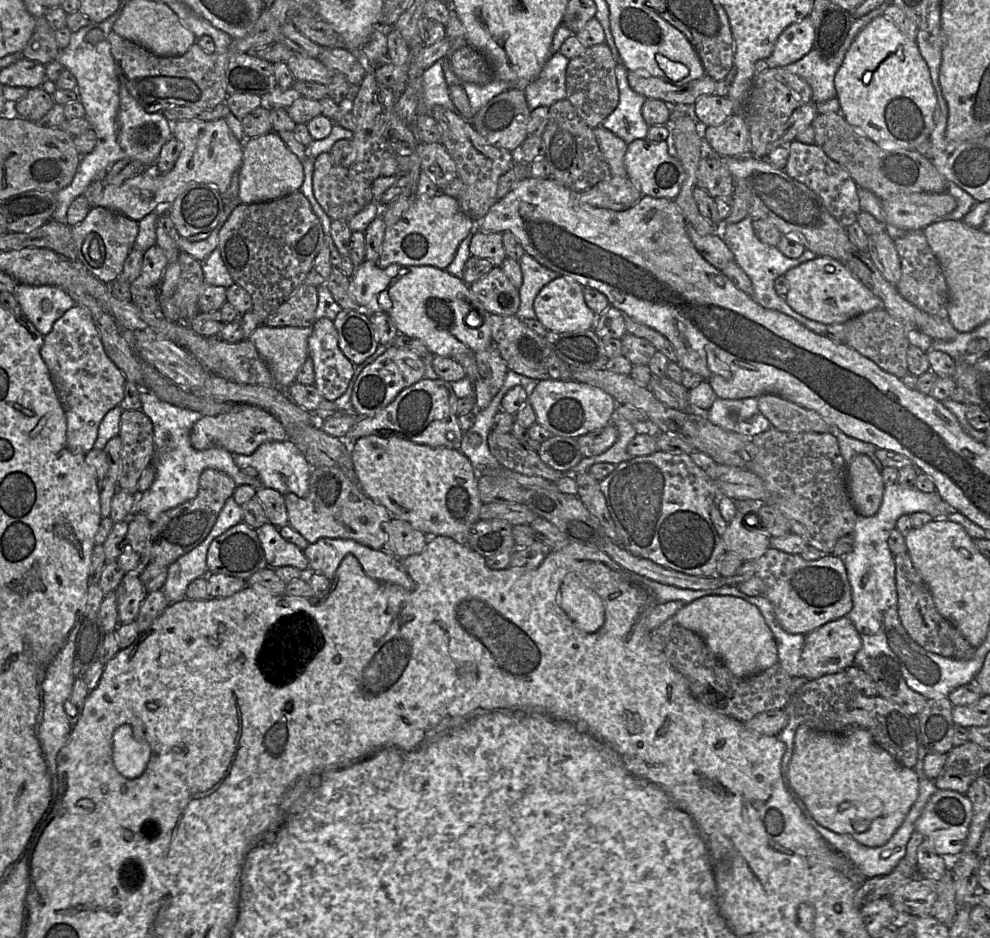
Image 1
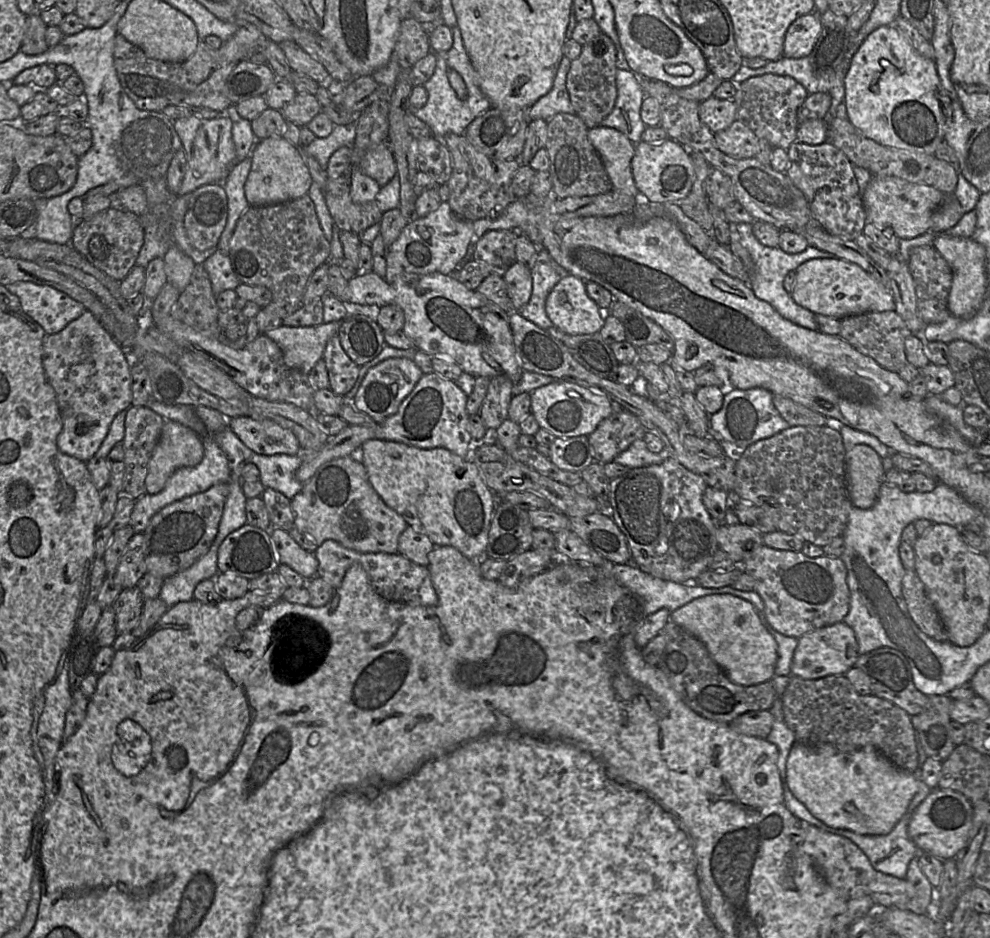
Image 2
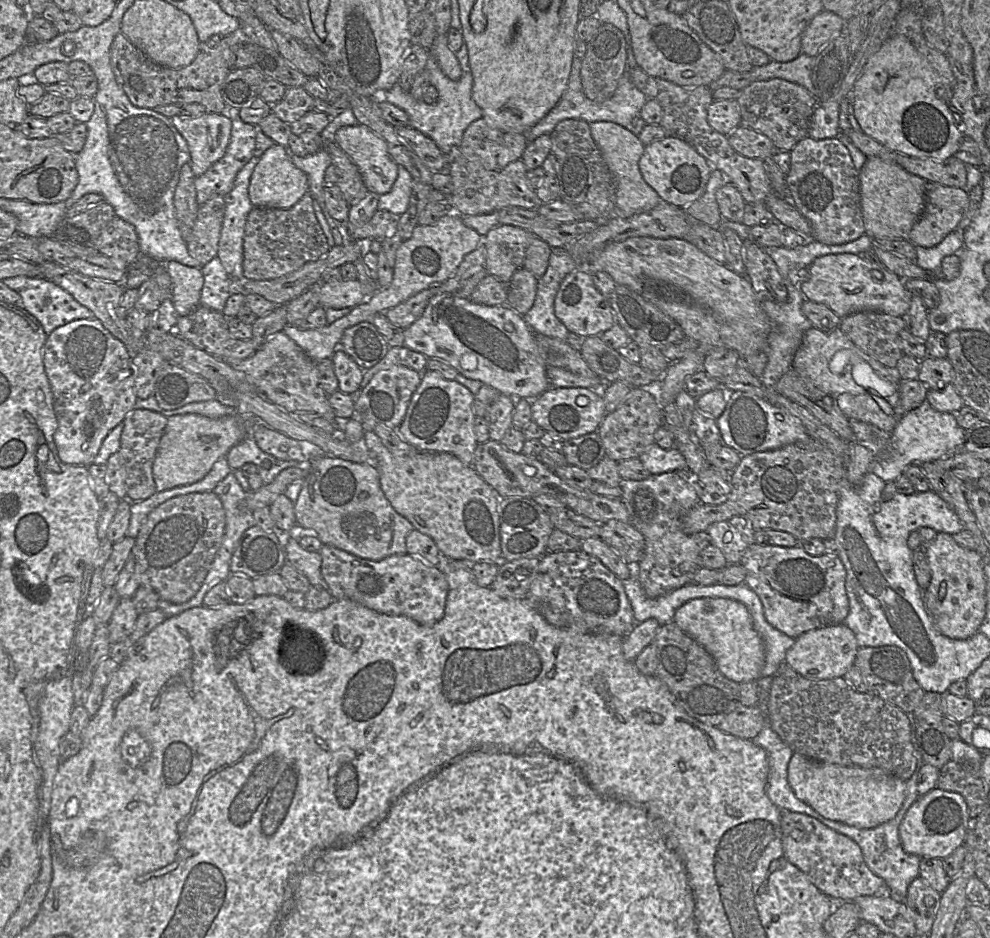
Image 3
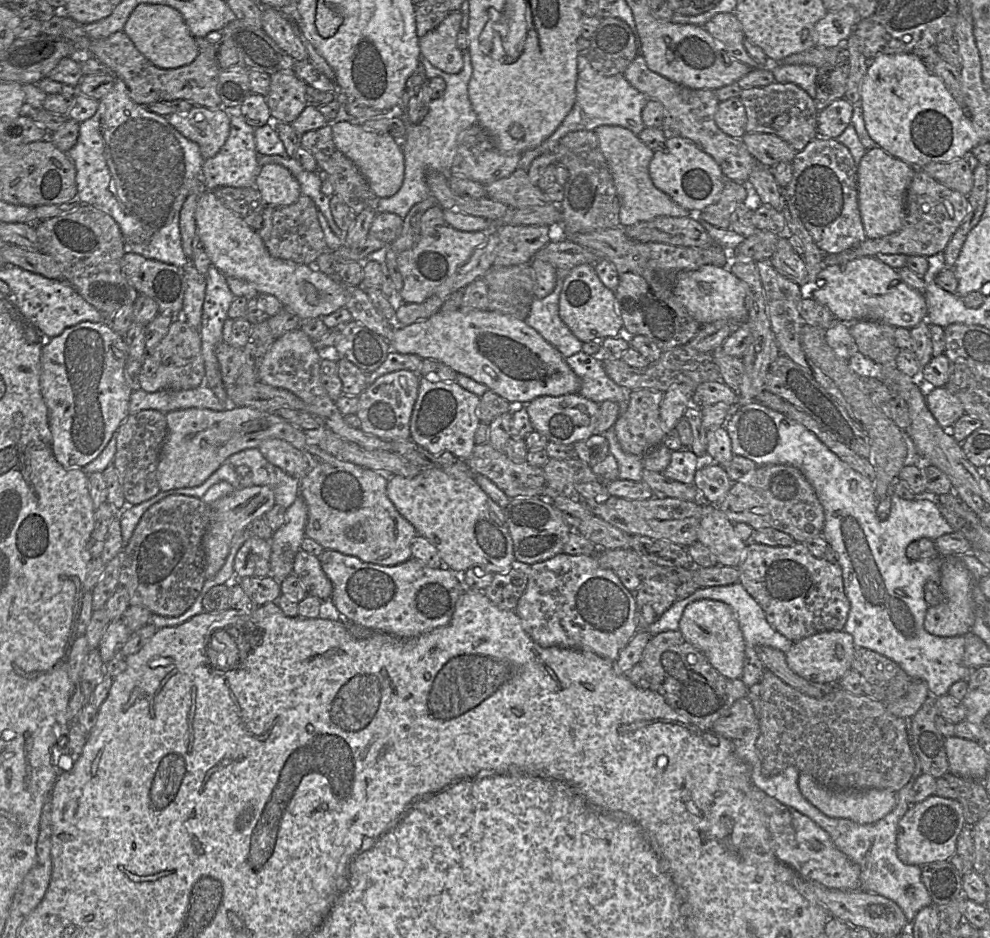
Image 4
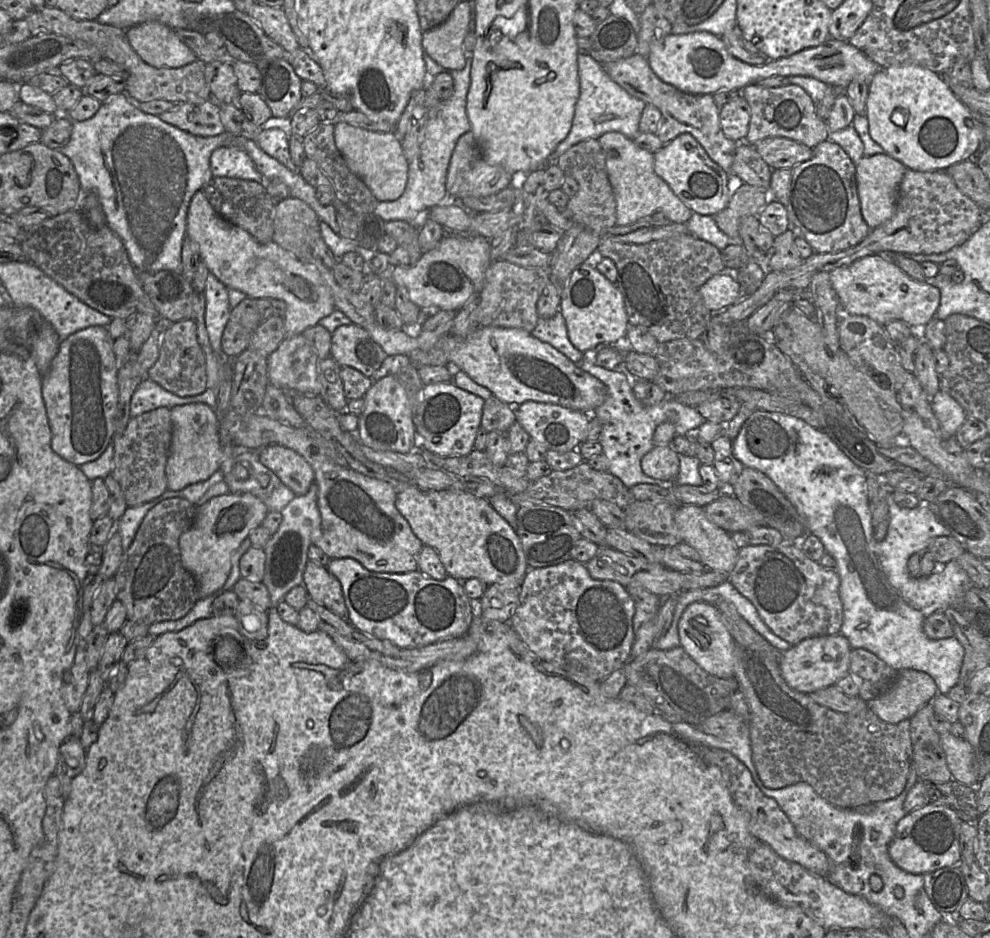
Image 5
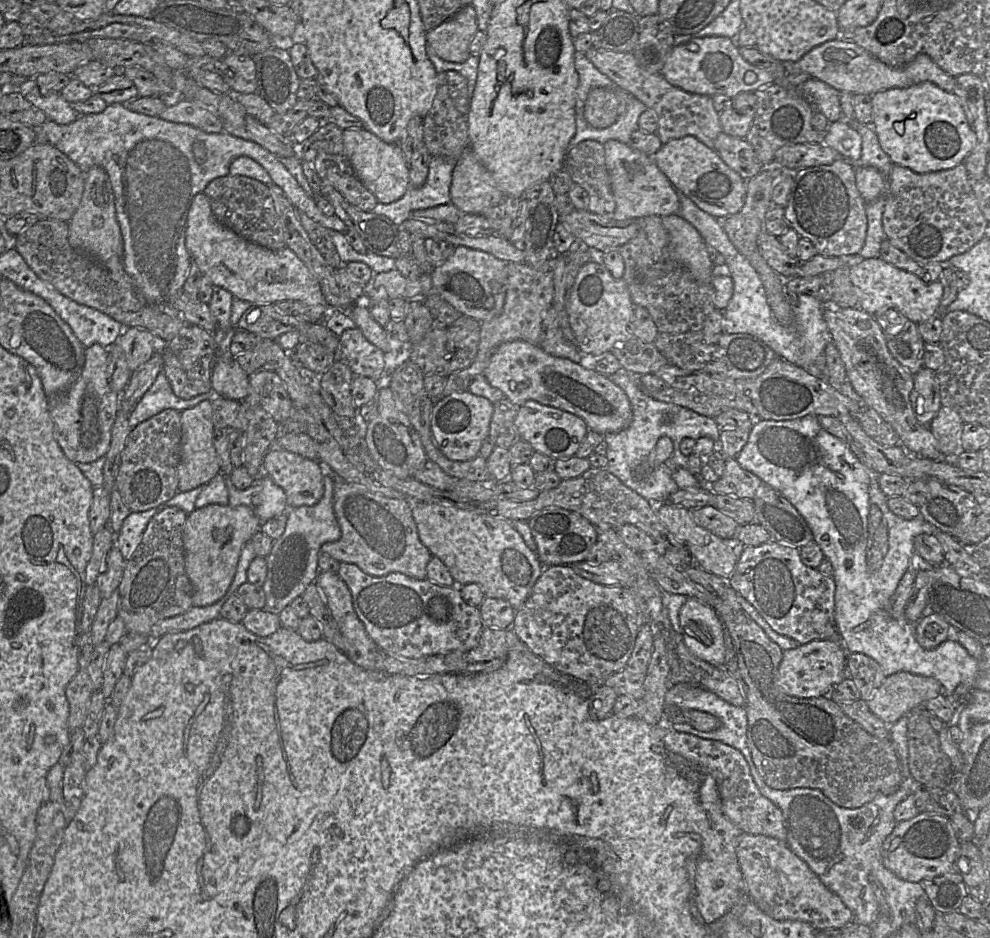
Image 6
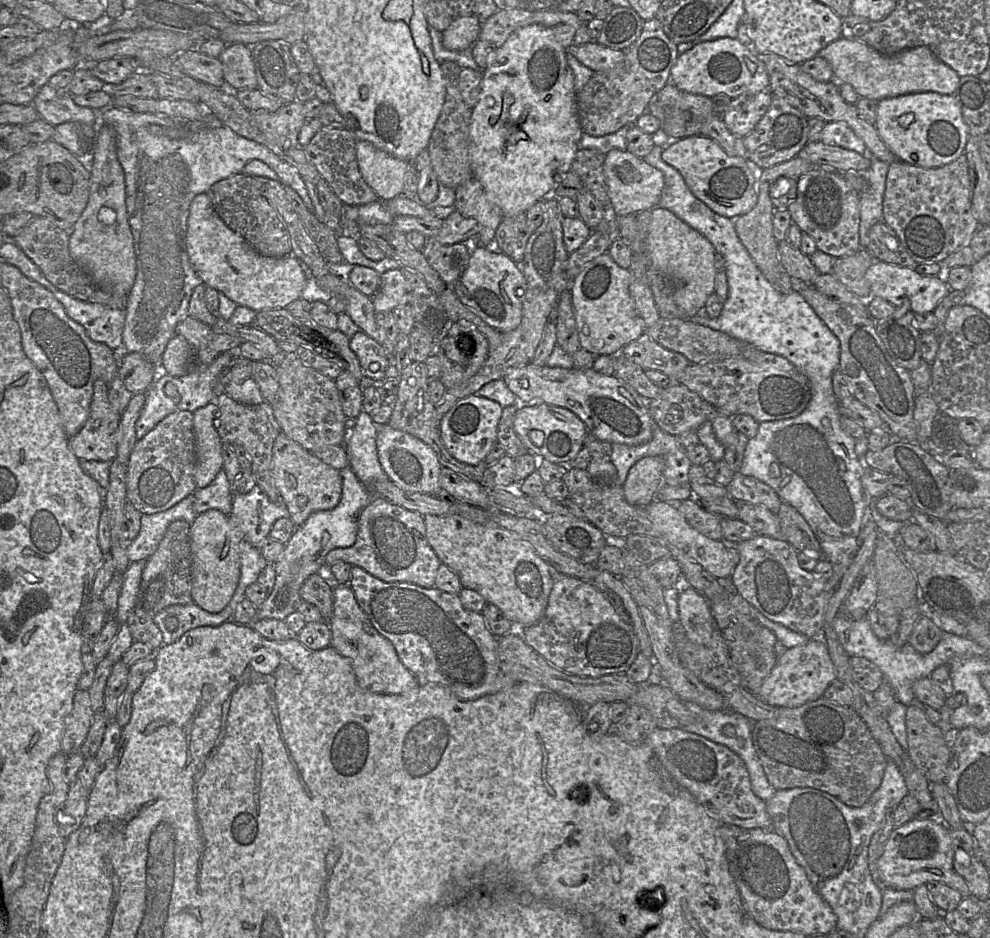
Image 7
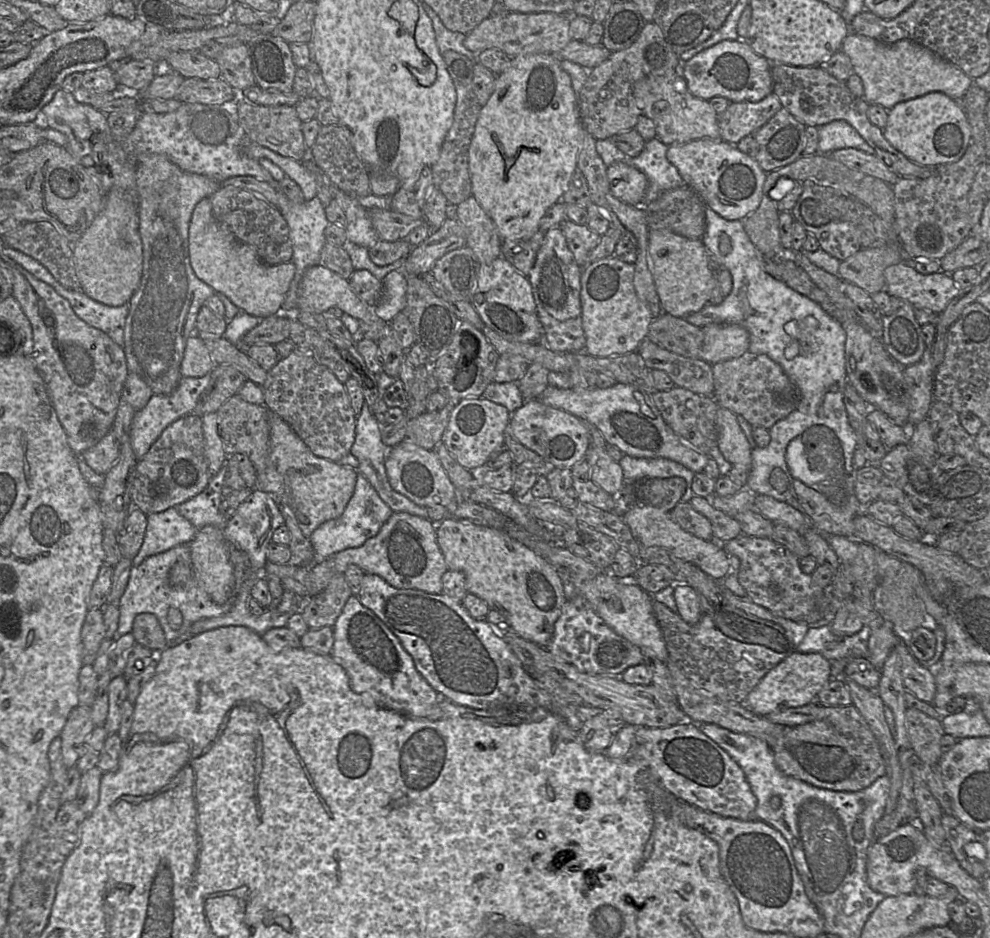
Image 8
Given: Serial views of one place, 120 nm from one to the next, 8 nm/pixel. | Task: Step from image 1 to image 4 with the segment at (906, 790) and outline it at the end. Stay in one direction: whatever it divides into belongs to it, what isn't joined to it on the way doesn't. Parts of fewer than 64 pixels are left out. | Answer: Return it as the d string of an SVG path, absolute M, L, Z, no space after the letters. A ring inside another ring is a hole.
M799 772L798 787L801 794L826 816L850 819L858 824L871 824L890 813L897 802L897 792L887 789L863 789L860 791L837 791L820 785L811 775Z

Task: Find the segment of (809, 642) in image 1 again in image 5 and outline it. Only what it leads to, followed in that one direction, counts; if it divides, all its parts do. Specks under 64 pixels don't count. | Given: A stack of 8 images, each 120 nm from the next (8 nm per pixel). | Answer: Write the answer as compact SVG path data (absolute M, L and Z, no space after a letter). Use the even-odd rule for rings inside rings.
M841 633L808 638L782 652L780 673L792 689L802 693L812 693L835 685L850 673L851 650L849 641Z

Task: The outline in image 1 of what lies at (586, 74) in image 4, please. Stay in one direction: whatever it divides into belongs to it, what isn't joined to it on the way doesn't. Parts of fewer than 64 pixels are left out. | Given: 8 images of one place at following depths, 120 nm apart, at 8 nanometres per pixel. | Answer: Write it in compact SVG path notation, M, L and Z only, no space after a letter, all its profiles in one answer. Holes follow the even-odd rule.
M560 52L552 54L537 78L525 87L523 91L530 111L533 111L540 106L549 108L557 101L566 98L566 70L569 61L570 60L568 60ZM617 64L618 105L601 123L603 128L621 138L627 145L637 139L646 139L649 129L641 111L646 98L630 87L628 72L624 65Z

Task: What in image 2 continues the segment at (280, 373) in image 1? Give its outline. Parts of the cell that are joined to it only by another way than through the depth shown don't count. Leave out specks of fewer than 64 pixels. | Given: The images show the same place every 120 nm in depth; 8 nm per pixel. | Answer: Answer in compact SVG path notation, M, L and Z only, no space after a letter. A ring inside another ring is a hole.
M342 321L308 327L281 325L264 334L280 347L287 366L309 374L317 361L323 358L328 340L338 334Z

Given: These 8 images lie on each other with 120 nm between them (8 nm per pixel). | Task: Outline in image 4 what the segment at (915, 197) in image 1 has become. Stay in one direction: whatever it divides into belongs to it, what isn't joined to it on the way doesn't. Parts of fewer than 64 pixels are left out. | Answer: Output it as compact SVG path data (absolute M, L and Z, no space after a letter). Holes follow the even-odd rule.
M880 147L867 150L857 165L858 205L865 235L880 238L896 232L902 226L908 187L915 168Z

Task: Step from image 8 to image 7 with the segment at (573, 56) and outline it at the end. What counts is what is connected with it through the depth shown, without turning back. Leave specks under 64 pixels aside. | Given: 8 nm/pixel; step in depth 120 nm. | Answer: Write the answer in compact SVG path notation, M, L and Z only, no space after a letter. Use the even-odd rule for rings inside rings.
M597 41L574 45L568 52L594 72L613 69L620 65L625 58L624 51L601 45Z

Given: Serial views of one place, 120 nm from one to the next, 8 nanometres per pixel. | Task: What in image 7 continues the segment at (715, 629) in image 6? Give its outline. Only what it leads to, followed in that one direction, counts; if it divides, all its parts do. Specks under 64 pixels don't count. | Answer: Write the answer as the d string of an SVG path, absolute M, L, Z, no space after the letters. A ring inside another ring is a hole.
M692 587L679 592L678 613L680 626L688 639L699 645L710 642L715 622L708 600Z

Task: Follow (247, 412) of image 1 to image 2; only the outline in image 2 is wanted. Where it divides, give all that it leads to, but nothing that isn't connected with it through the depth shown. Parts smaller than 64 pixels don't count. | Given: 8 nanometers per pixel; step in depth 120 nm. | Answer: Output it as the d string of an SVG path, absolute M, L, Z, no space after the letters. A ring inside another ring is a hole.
M234 417L227 425L252 451L260 455L298 455L301 447L294 433L273 420Z

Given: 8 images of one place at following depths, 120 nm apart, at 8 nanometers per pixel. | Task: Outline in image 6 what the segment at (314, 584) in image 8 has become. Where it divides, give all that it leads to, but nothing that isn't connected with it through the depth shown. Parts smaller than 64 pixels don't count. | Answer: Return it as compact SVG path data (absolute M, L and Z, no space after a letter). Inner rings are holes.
M335 477L333 510L341 537L324 543L320 551L340 563L355 564L371 576L384 577L398 572L418 580L427 579L426 567L432 555L418 537L410 500L388 498L369 491L361 484Z

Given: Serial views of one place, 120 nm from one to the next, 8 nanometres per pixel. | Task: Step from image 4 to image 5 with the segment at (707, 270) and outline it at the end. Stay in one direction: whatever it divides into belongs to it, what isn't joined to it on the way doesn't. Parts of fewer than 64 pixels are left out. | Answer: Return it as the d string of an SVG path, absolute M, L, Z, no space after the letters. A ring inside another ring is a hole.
M719 273L700 287L705 306L716 312L737 302L742 295L742 285L731 276Z

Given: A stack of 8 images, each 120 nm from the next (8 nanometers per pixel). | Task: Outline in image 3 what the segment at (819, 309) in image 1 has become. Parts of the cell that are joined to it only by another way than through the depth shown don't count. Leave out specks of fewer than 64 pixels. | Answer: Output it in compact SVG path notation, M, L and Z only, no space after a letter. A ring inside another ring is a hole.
M824 255L816 258L808 271L809 278L798 287L804 299L826 305L840 318L861 311L902 317L910 308L912 293L904 286L903 279L863 255Z

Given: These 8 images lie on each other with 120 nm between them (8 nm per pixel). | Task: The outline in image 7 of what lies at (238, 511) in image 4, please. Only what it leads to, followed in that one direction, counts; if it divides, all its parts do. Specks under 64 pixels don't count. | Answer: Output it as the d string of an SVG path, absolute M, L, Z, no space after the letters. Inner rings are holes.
M216 509L197 515L190 524L192 601L203 610L219 613L231 600L240 578L239 543L243 539L232 518Z

